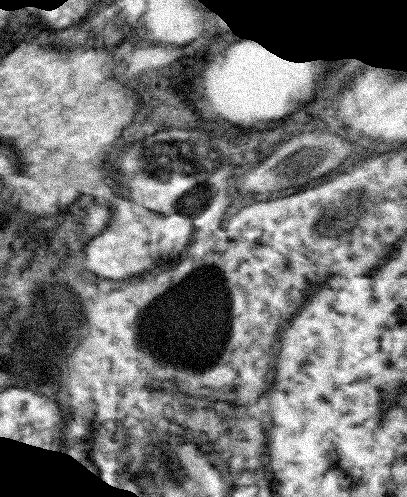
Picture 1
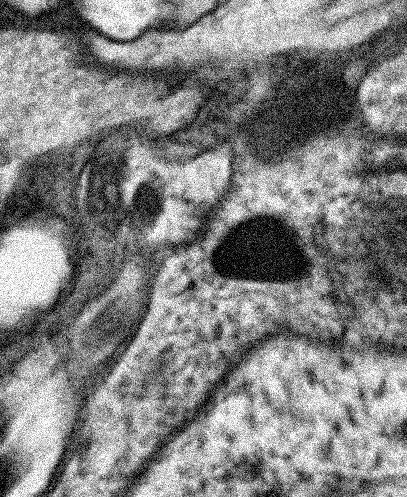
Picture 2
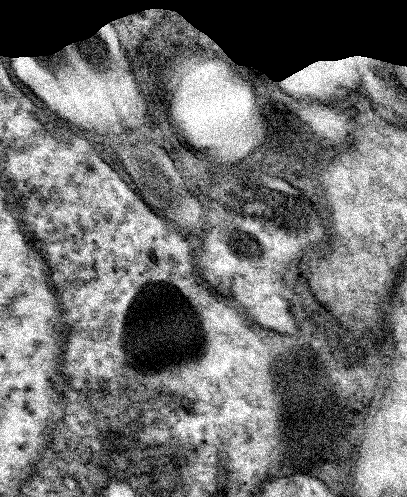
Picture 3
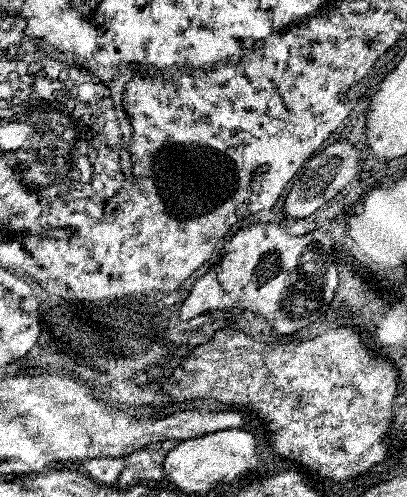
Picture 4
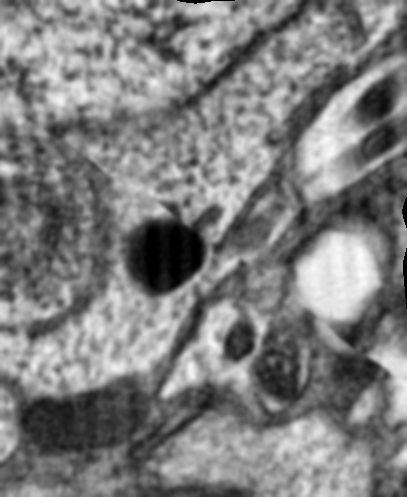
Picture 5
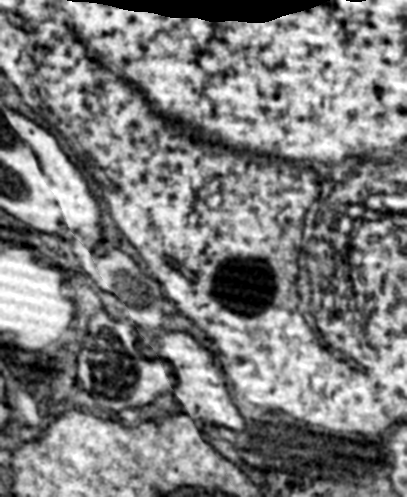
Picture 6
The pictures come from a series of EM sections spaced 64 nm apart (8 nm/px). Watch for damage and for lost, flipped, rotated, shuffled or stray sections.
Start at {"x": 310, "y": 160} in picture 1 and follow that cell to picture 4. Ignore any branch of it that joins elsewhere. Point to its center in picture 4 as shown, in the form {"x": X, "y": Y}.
{"x": 326, "y": 175}

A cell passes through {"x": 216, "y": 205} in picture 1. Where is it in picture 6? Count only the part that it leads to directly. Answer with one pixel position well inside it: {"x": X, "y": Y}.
{"x": 124, "y": 366}

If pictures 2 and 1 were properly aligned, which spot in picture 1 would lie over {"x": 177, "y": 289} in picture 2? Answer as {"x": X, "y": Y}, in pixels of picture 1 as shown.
{"x": 258, "y": 229}

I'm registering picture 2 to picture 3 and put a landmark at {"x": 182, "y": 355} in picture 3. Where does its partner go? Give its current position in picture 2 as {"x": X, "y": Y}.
{"x": 276, "y": 233}

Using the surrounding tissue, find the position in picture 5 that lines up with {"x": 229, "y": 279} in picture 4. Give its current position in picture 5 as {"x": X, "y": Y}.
{"x": 205, "y": 350}

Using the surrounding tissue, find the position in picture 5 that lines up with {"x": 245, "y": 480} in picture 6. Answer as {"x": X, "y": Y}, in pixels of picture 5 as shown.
{"x": 148, "y": 455}

